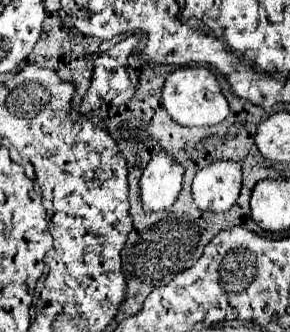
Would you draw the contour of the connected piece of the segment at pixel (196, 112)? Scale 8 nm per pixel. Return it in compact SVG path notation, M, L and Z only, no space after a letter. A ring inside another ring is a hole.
M184 67L184 69L172 71L166 77L166 83L162 87L162 99L164 99L164 107L170 113L170 117L184 127L218 125L230 113L228 101L220 91L220 85L214 73L206 67Z

